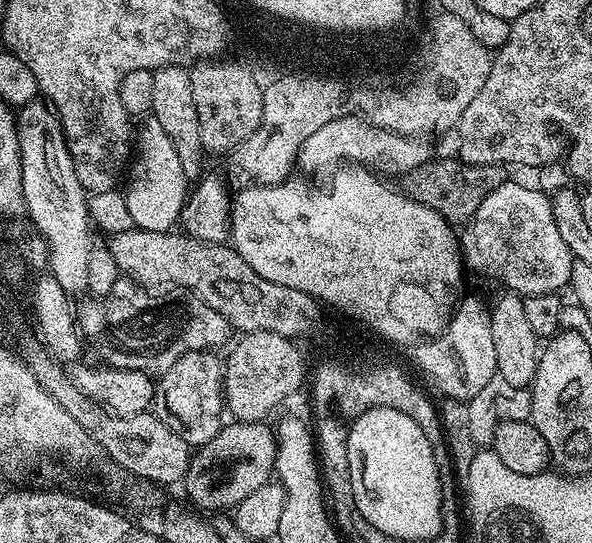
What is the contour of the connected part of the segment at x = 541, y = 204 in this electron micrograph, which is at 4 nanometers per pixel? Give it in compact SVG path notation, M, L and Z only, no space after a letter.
M507 181L484 197L464 229L460 250L465 266L478 275L499 279L507 292L523 297L552 295L569 284L576 260L556 230L556 217L552 217L547 192Z

